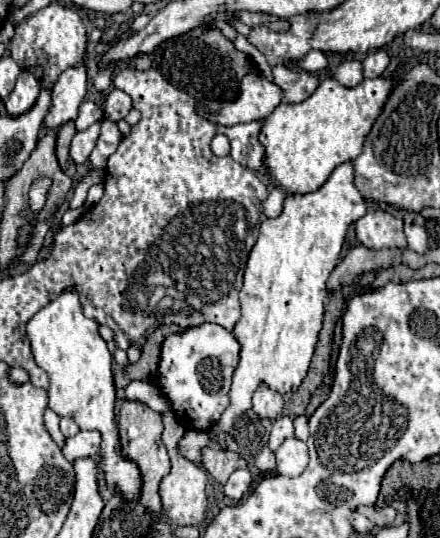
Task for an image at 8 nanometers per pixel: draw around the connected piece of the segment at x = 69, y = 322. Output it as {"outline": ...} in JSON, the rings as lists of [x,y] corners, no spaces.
{"outline":[[[65,290],[61,296],[43,306],[27,322],[27,338],[31,342],[37,364],[49,376],[49,408],[59,416],[71,416],[81,430],[99,430],[103,436],[101,454],[107,486],[119,490],[125,500],[137,500],[141,492],[139,468],[119,452],[119,434],[113,422],[115,386],[113,386],[113,356],[107,342],[99,334],[99,322],[83,314],[79,292]]]}

